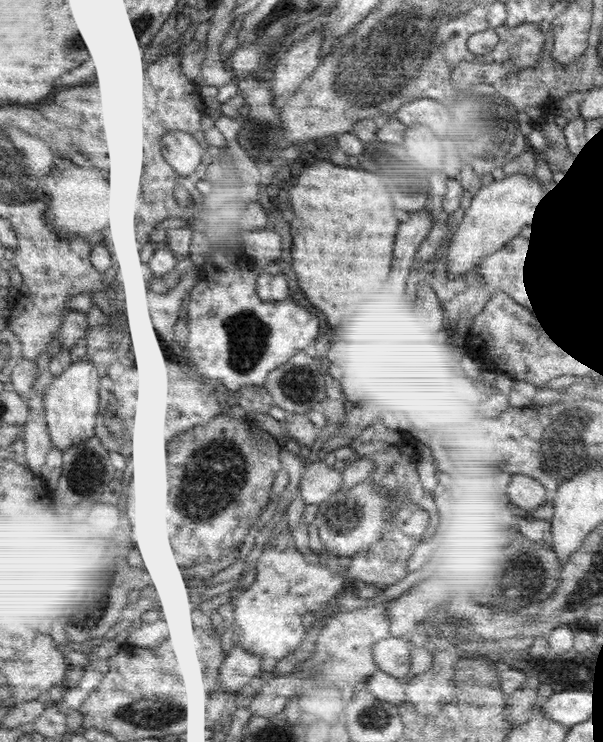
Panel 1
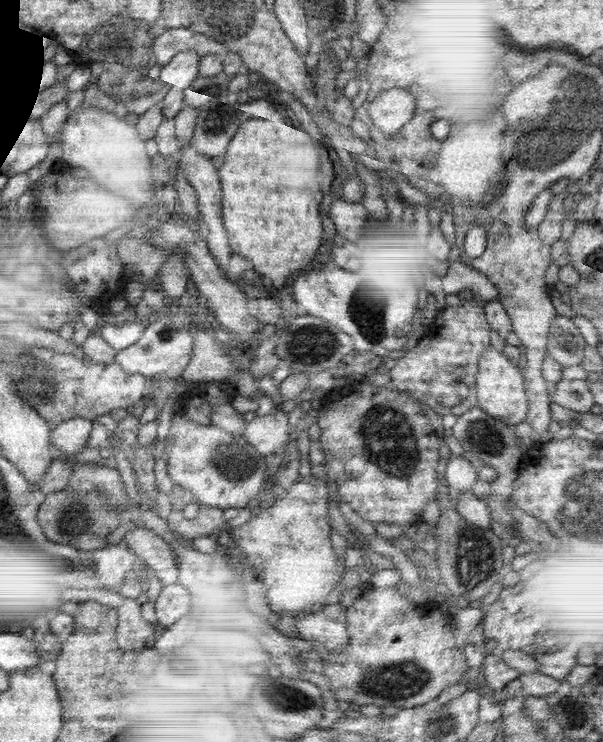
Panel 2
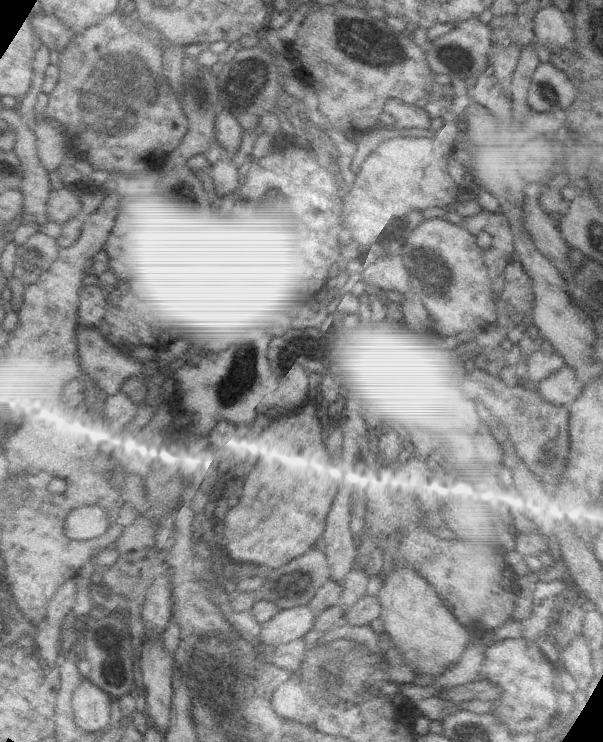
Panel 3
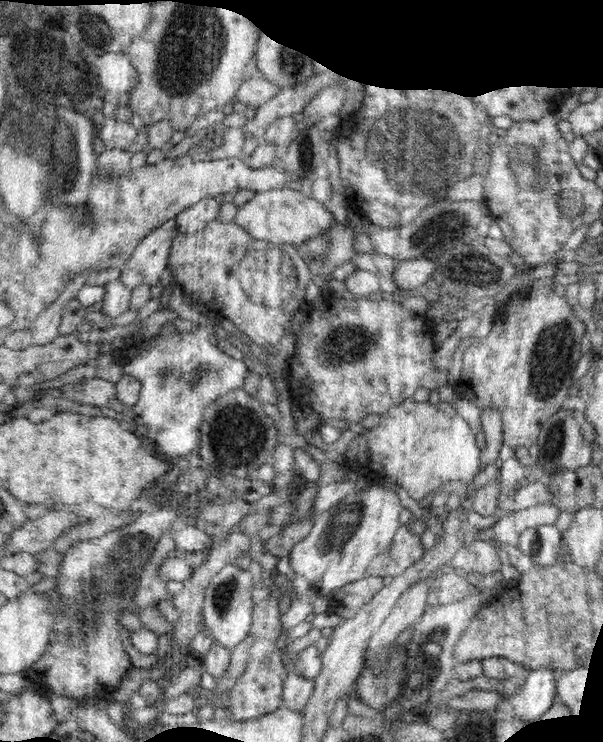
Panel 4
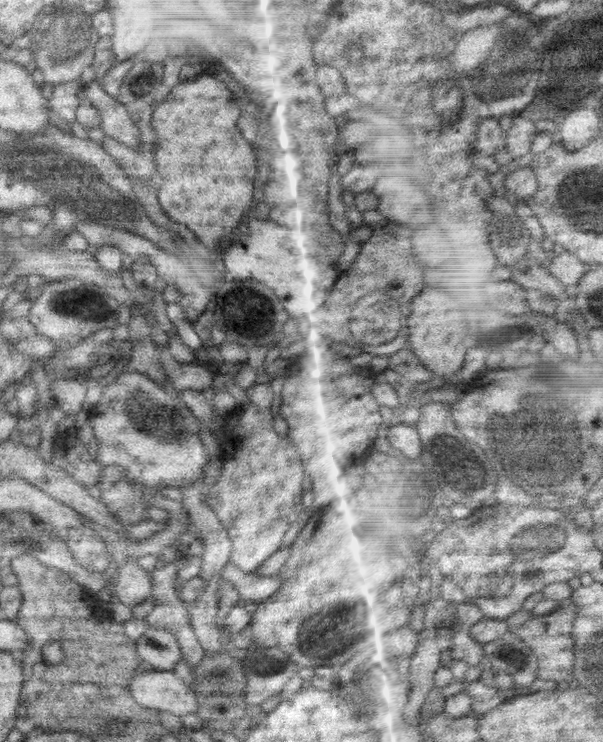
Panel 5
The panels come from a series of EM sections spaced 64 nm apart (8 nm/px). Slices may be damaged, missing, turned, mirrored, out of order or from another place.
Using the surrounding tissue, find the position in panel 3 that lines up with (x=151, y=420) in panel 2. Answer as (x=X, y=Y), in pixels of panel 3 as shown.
(x=476, y=349)

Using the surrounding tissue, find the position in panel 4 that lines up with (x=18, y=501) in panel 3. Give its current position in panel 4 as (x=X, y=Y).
(x=0, y=243)

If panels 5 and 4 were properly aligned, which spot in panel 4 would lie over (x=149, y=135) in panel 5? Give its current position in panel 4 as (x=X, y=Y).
(x=44, y=506)

